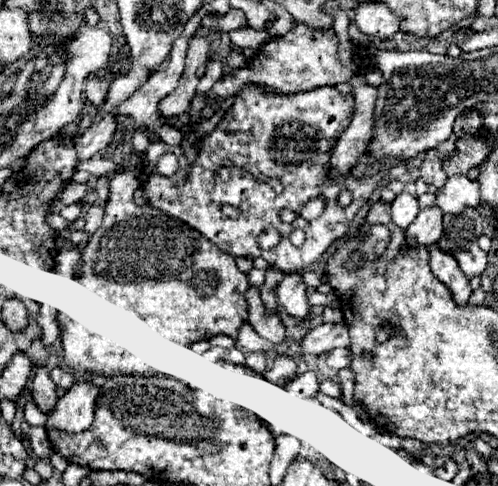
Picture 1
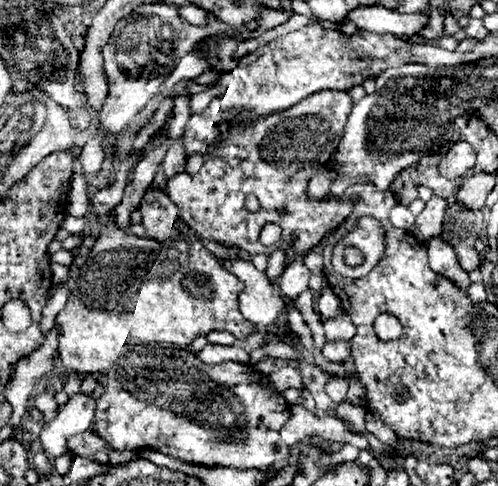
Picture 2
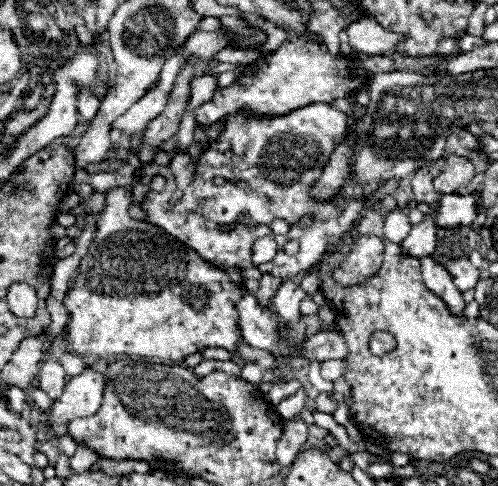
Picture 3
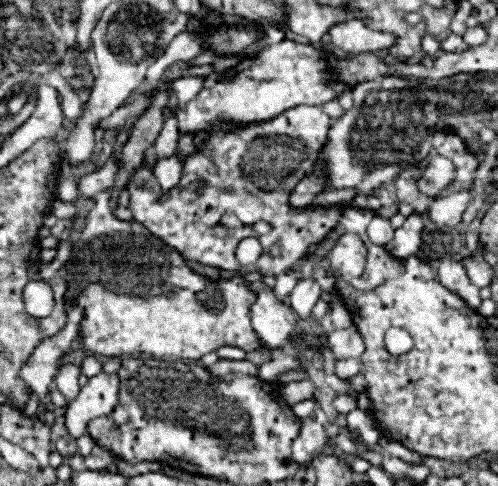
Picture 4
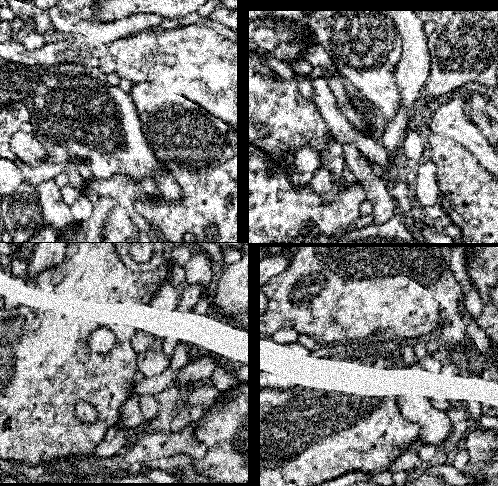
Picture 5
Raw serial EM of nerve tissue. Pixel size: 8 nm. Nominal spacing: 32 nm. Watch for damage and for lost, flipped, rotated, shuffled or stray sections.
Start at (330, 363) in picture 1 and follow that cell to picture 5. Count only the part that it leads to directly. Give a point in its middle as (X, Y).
(150, 364)

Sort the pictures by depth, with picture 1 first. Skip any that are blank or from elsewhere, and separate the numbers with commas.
1, 3, 4, 2, 5

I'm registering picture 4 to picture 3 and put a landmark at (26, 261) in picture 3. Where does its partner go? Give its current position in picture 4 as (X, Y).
(10, 262)

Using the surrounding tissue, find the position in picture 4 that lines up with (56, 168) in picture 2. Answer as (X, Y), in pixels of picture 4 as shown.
(46, 154)

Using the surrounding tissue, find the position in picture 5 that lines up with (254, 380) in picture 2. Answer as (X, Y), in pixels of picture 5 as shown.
(233, 397)

